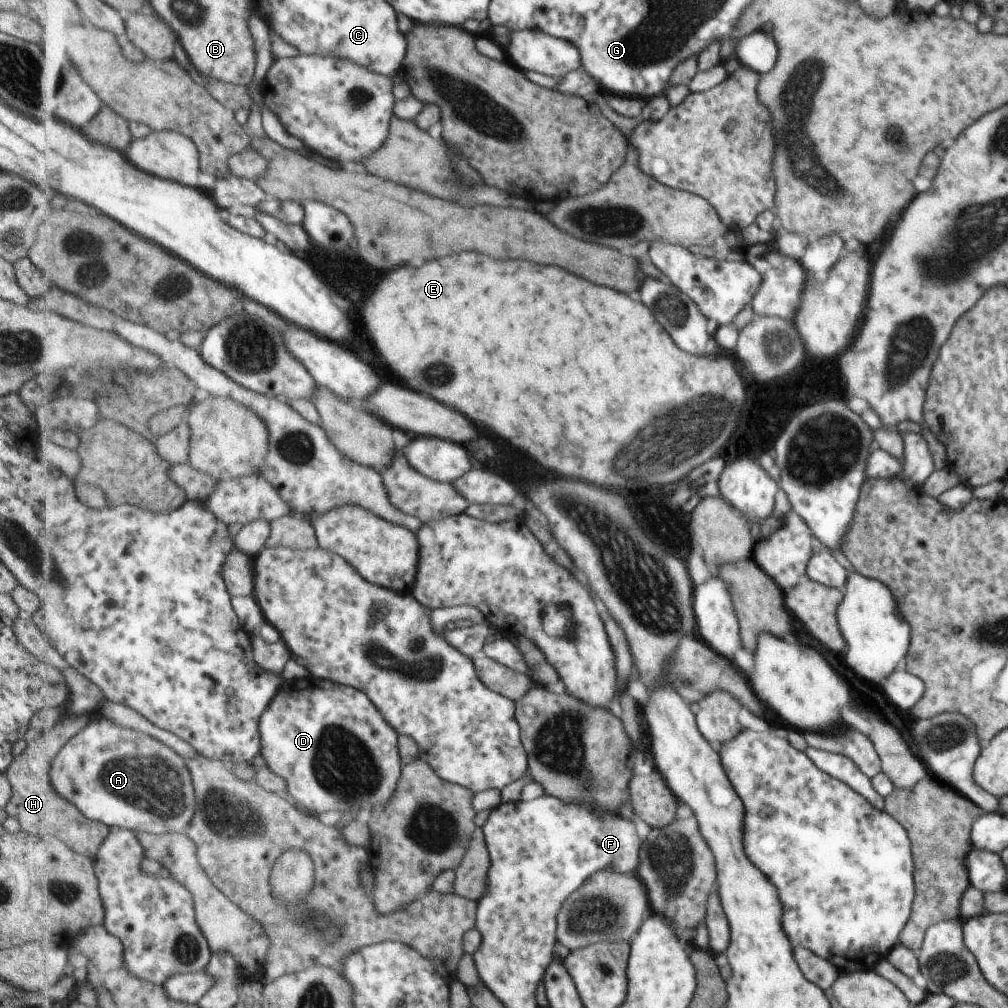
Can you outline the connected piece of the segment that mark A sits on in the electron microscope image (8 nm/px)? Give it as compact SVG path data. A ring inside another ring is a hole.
M98 713L60 750L52 768L52 783L57 792L72 802L87 818L103 821L108 827L124 827L147 834L187 831L196 801L192 776L186 762L168 743L151 735L119 727Z

